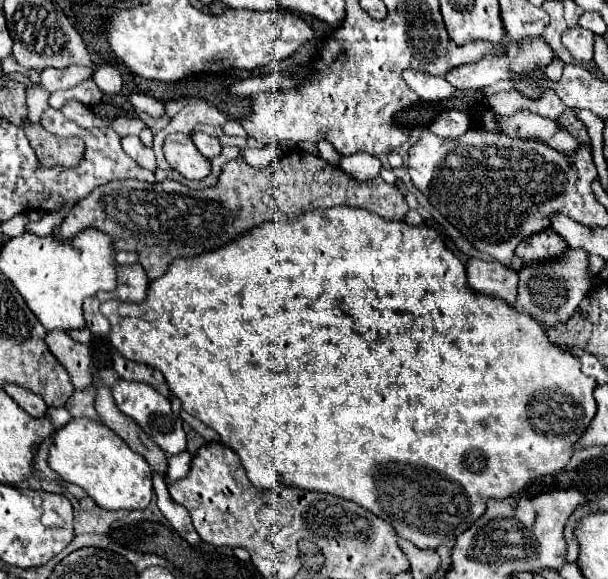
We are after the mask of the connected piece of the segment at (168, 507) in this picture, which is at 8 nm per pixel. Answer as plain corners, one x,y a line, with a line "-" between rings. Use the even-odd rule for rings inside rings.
155,472
153,474
153,490
157,494
157,506
163,512
163,516
171,522
171,526
179,532
181,538
185,538
191,546
197,546
201,542
201,538
197,536
197,532
193,528
189,510
183,508
181,504
173,502
173,498
167,492
167,484
165,484
161,472

